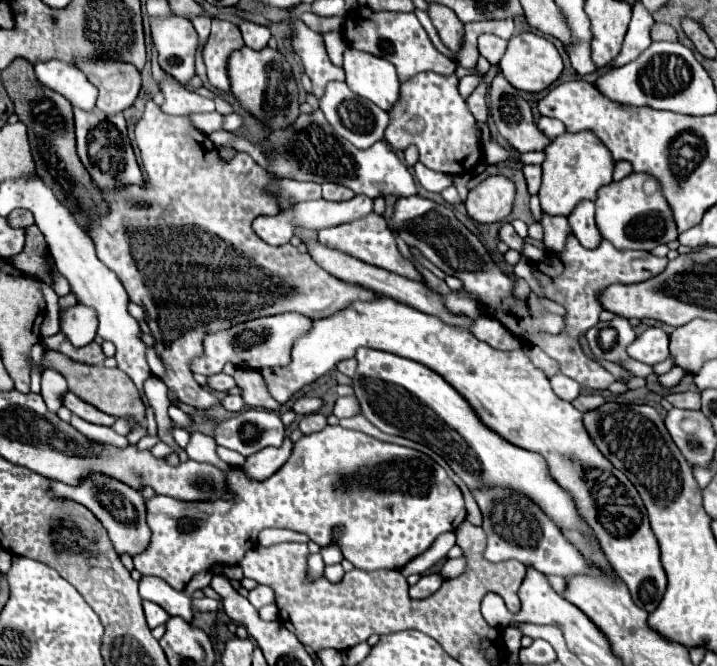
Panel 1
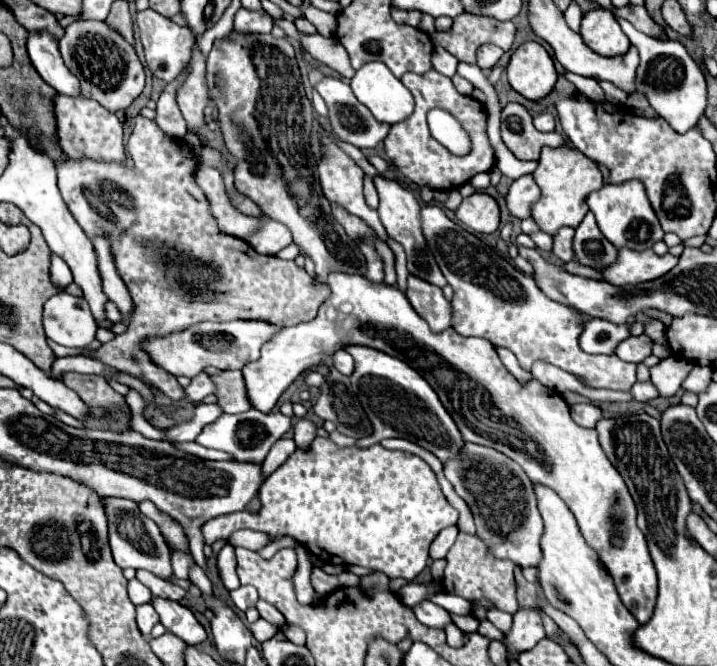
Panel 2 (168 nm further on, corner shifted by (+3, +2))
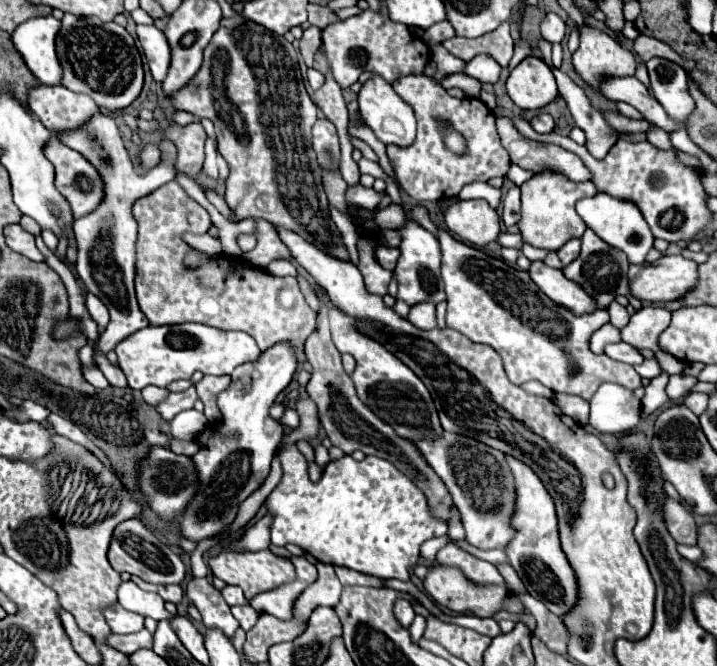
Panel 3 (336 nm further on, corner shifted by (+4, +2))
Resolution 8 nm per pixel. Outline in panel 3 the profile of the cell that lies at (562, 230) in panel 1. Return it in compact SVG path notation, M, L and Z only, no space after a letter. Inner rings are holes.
M570 240L570 242L566 242L560 250L558 250L558 258L562 260L562 264L570 264L570 262L574 262L576 258L578 258L578 254L580 254L580 240Z

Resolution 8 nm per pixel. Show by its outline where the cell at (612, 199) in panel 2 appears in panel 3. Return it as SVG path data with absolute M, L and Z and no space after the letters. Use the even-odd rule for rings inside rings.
M598 194L594 198L582 198L576 204L576 210L578 210L580 218L584 220L584 224L590 230L594 230L594 234L598 238L602 238L606 244L622 250L624 254L628 254L630 264L642 264L644 262L648 250L652 248L654 236L652 236L646 220L642 218L640 210L636 208L636 204L618 200L618 198L610 196L610 194Z

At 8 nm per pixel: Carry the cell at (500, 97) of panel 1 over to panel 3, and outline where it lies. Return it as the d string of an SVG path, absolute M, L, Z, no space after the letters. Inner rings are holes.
M498 118L496 128L498 128L498 136L502 140L502 146L510 154L512 164L516 164L524 170L530 170L532 174L538 174L544 170L560 172L572 182L592 180L592 174L584 166L584 162L576 154L564 150L562 146L542 144L542 142L522 138L520 132L514 128L514 124L506 118Z

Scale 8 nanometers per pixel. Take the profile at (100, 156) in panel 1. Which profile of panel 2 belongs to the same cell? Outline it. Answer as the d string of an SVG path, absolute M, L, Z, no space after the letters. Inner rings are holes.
M57 96L55 98L55 114L57 114L57 136L63 152L69 158L91 158L101 162L123 162L123 126L117 116L105 110L99 102L77 96Z

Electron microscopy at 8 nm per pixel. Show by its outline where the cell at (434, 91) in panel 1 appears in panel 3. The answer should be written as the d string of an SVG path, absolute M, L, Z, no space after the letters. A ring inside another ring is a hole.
M424 74L420 76L404 76L392 84L392 88L404 98L406 104L412 106L416 120L418 120L418 136L416 142L408 148L388 146L388 158L390 164L398 176L400 186L408 196L412 196L418 202L438 202L442 198L456 198L464 184L470 184L474 180L490 180L496 176L506 176L510 168L510 158L504 150L504 146L498 140L496 132L496 118L492 110L486 108L486 104L478 98L452 98L448 92L434 82L434 78L428 78ZM446 120L450 126L464 136L466 150L462 154L456 154L446 148L444 136L438 128L438 122Z

